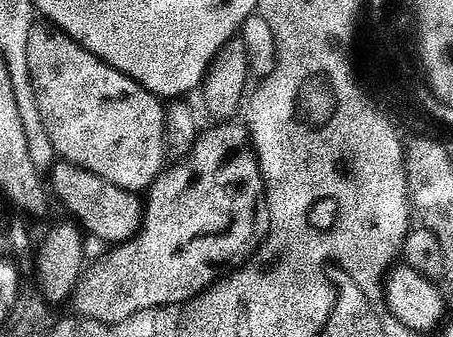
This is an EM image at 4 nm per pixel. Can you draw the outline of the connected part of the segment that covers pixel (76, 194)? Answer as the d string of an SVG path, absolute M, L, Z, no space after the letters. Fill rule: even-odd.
M58 161L53 164L53 167L54 172L51 173L50 179L48 175L53 198L55 200L58 198L75 215L73 218L77 220L81 230L87 236L95 235L96 238L110 243L109 245L117 245L126 243L131 239L132 232L136 233L142 228L144 203L135 192L120 189L116 185L96 177L96 173L77 167L74 163Z

